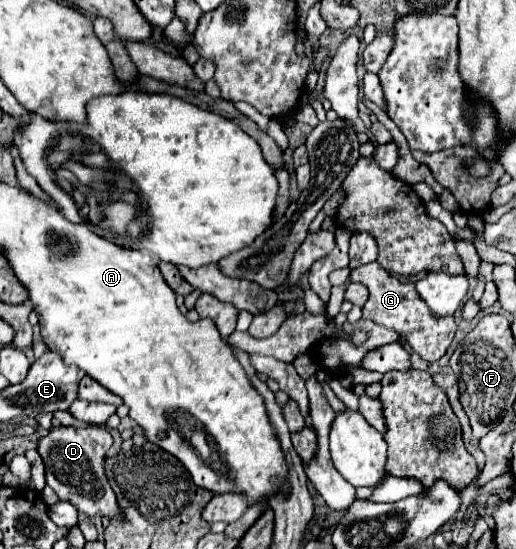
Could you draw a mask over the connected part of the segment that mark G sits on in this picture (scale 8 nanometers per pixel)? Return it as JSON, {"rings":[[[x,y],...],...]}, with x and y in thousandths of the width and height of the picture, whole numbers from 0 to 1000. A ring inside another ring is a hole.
{"rings":[[[715,477],[715,481],[703,481],[688,492],[680,492],[676,510],[696,514],[696,517],[711,521],[711,528],[715,528],[715,546],[703,557],[707,583],[723,583],[746,597],[762,597],[766,605],[773,605],[781,623],[828,659],[843,659],[866,641],[866,634],[882,612],[886,590],[882,590],[878,576],[843,579],[831,568],[831,561],[824,561],[824,550],[812,546],[800,514],[781,514],[777,506],[746,495],[731,477]]]}

